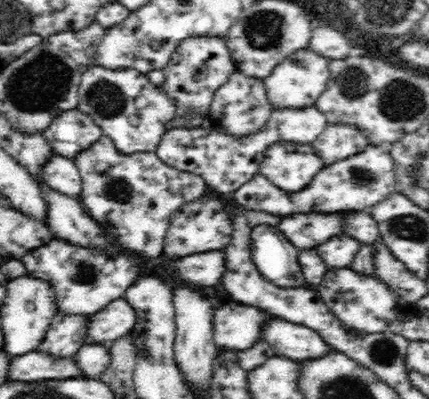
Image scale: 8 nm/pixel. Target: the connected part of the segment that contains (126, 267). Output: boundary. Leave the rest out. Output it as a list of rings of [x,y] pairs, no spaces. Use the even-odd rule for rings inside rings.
[[[52,239],[47,246],[30,250],[20,258],[20,261],[23,263],[25,275],[49,283],[49,287],[53,291],[53,304],[56,308],[56,314],[92,316],[103,310],[109,303],[125,296],[125,292],[131,287],[131,284],[135,284],[135,278],[137,278],[137,272],[139,272],[137,262],[133,258],[121,254],[117,248],[111,248],[111,256],[105,256],[105,254],[101,256],[99,251],[106,251],[106,248],[97,249],[97,247],[93,247],[91,249],[91,247],[71,246],[65,240]]]

